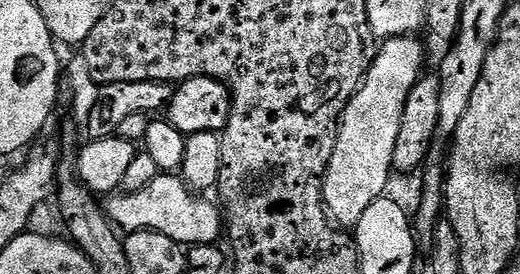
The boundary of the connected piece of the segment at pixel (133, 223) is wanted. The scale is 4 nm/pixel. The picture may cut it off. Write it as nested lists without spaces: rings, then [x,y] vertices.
[[[162,174],[138,192],[121,192],[108,197],[103,209],[106,216],[122,233],[158,232],[167,234],[176,244],[196,246],[199,244],[216,245],[223,236],[223,212],[209,198],[202,198],[192,191],[188,184],[177,174]]]

